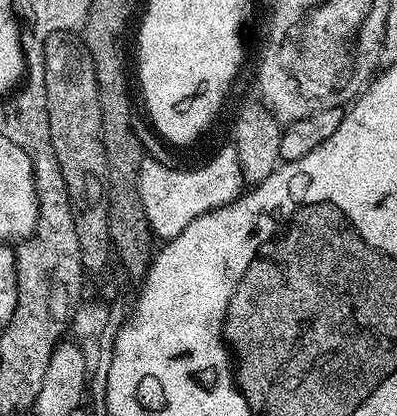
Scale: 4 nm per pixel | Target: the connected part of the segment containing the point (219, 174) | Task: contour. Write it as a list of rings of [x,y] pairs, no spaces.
[[[237,151],[227,157],[212,156],[204,169],[170,169],[159,161],[144,159],[139,172],[139,194],[145,207],[147,221],[156,238],[170,239],[181,235],[193,219],[205,215],[211,209],[235,200],[244,188],[243,172],[239,169]]]

